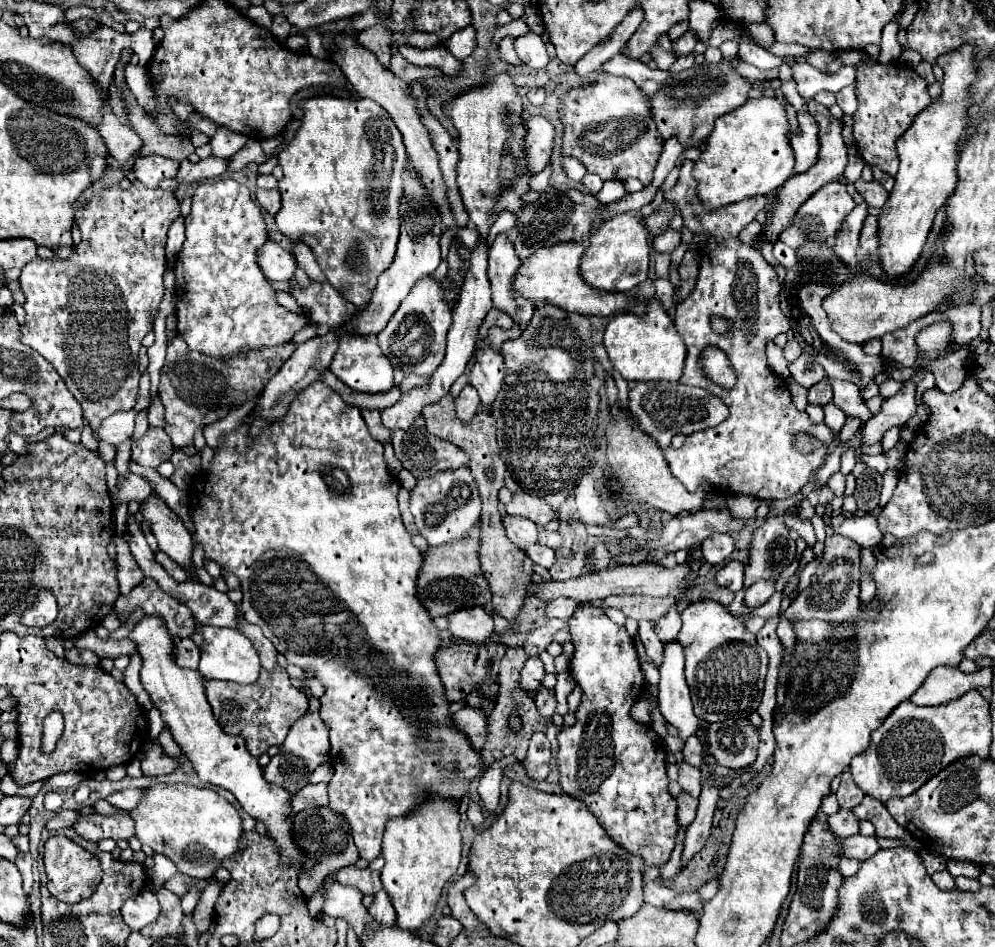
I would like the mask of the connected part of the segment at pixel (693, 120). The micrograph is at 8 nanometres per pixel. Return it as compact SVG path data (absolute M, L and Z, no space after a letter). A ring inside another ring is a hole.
M723 58L723 62L719 64L695 64L685 72L673 74L673 82L669 86L663 86L663 90L649 98L649 108L655 116L659 138L665 142L671 136L677 136L683 148L703 146L713 130L713 122L719 116L743 106L751 88L753 84L749 80L743 80L731 68L729 58Z

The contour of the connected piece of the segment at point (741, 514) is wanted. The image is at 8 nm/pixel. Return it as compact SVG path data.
M729 496L727 498L727 508L737 516L737 518L753 518L757 510L759 500L755 496Z

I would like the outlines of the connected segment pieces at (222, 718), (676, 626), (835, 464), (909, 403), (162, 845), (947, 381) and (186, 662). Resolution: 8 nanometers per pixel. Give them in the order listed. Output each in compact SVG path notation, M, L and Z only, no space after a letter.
M275 666L273 670L261 668L259 678L249 686L223 680L207 680L205 690L215 720L221 722L227 734L241 734L245 738L247 750L257 758L265 754L269 746L279 746L287 736L291 724L301 718L309 708L307 696L291 686L287 670L281 666Z
M673 606L673 608L663 616L663 618L659 618L659 620L655 622L657 638L659 638L663 644L673 642L673 640L677 638L679 630L681 630L681 618L679 618L675 606Z
M837 444L837 446L831 448L831 452L829 452L825 464L823 464L823 466L815 472L815 476L813 476L813 482L815 482L817 486L825 486L827 480L829 480L835 472L839 472L839 468L841 468L841 456L843 456L845 450L847 450L847 448L845 448L843 444Z
M909 378L903 382L903 388L895 396L883 402L881 412L877 412L871 422L863 424L863 434L867 434L867 438L863 438L863 446L881 440L885 430L891 426L903 426L915 414L915 408L915 380Z
M151 784L129 816L135 822L135 836L143 846L171 858L179 872L197 880L211 878L221 860L235 854L241 838L237 810L217 792L195 788L193 784Z
M935 322L923 328L915 338L919 354L925 358L919 368L933 372L941 392L955 392L963 386L967 376L965 358L973 352L971 346L953 342L951 332L953 328L949 322Z
M175 638L175 650L177 650L177 664L183 668L195 668L199 664L199 648L191 638Z

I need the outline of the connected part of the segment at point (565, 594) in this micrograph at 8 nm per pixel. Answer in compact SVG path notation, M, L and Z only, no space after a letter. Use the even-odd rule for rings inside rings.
M655 562L639 564L639 566L615 566L615 570L599 570L599 572L587 572L579 578L555 582L555 580L543 580L539 584L531 582L527 586L527 596L535 596L543 602L555 600L555 598L571 598L575 602L599 602L613 594L651 594L651 596L677 596L685 588L683 576L691 572L689 564L679 564L675 568L665 568Z

